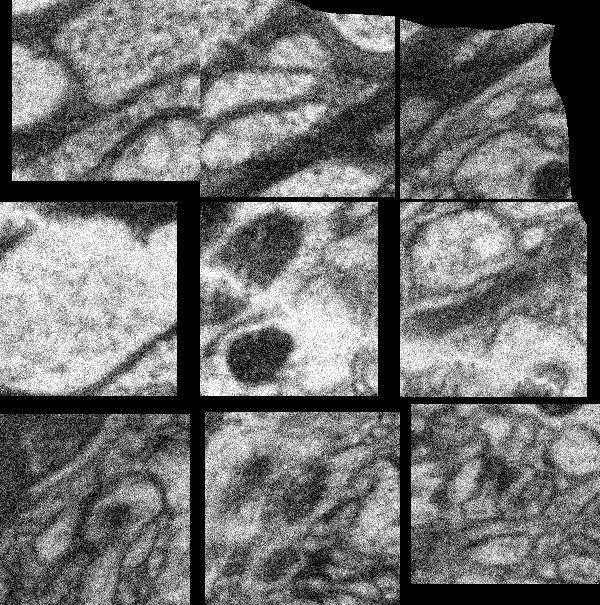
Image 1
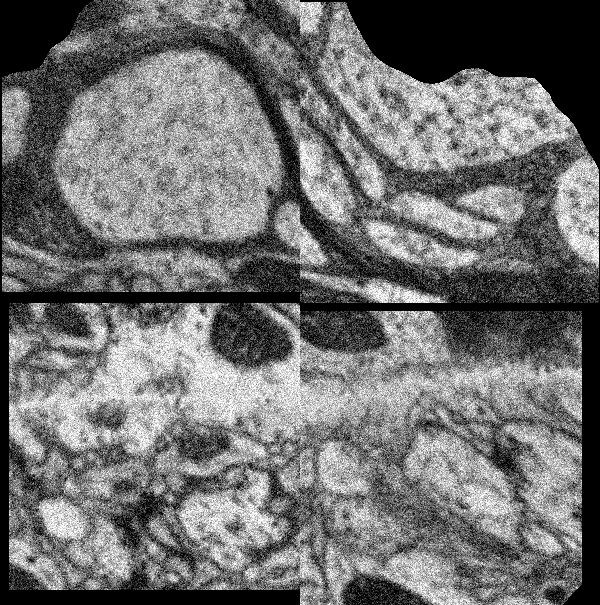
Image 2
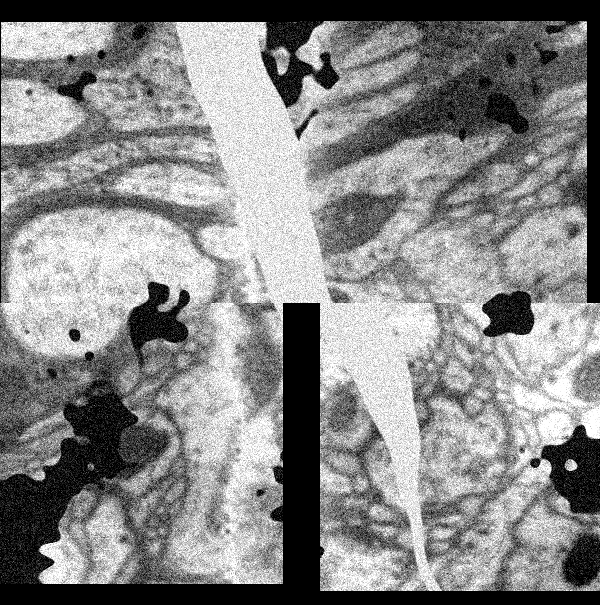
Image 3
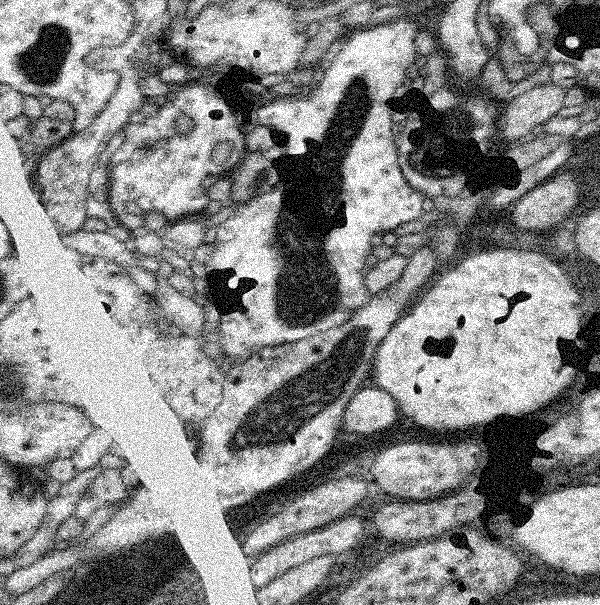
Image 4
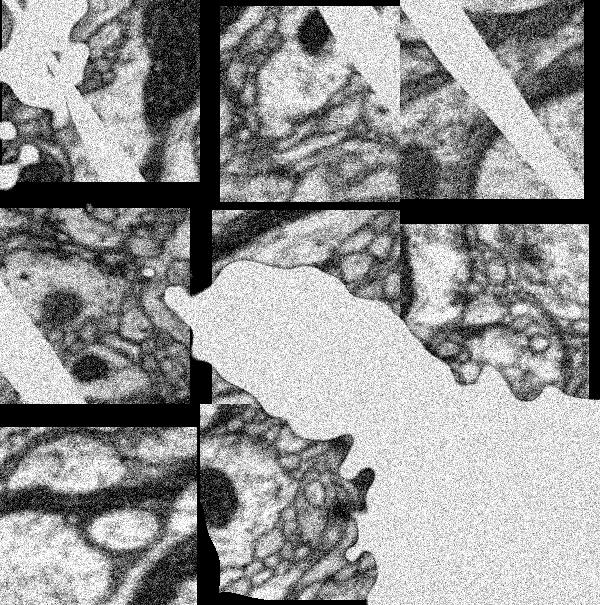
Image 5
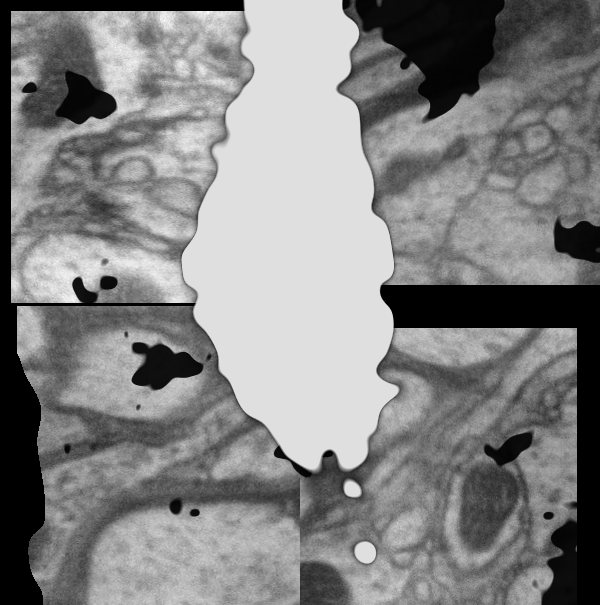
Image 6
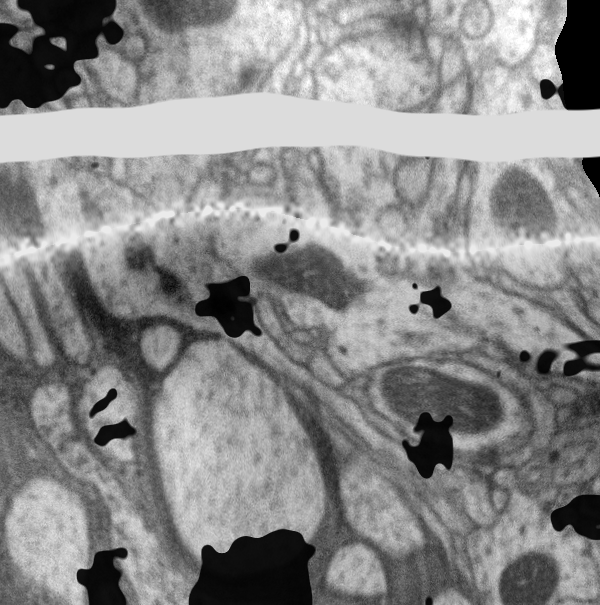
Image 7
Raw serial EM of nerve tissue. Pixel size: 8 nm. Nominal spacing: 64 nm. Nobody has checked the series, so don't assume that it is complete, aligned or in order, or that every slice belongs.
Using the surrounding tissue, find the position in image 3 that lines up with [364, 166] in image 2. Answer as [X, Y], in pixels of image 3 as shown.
[189, 147]

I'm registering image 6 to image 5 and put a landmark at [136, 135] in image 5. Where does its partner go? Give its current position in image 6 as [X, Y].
[568, 480]

